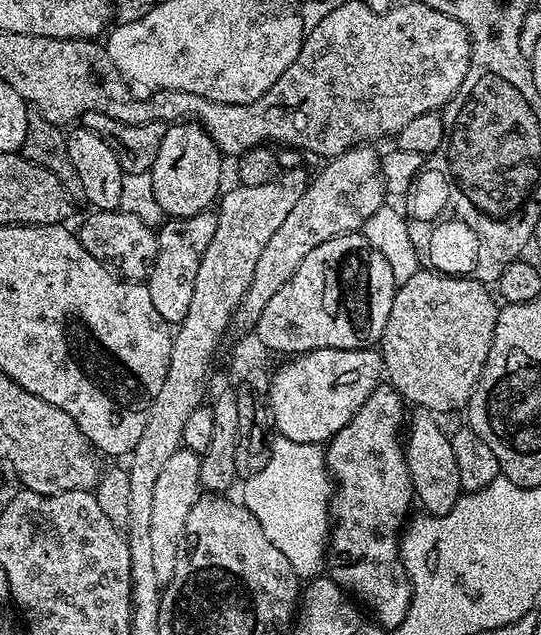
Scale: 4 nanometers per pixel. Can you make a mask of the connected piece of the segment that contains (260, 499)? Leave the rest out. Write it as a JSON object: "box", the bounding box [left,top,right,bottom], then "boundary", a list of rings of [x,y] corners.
{"box":[242,436,334,580],"boundary":[[[276,436],[271,439],[270,453],[266,460],[266,468],[251,475],[244,486],[242,504],[258,520],[258,524],[268,522],[266,540],[274,544],[290,560],[290,568],[294,568],[297,578],[311,580],[321,573],[320,565],[326,562],[326,546],[320,543],[320,534],[327,535],[330,530],[330,499],[334,493],[334,483],[326,465],[326,454],[319,445],[302,444],[294,440]]]}

